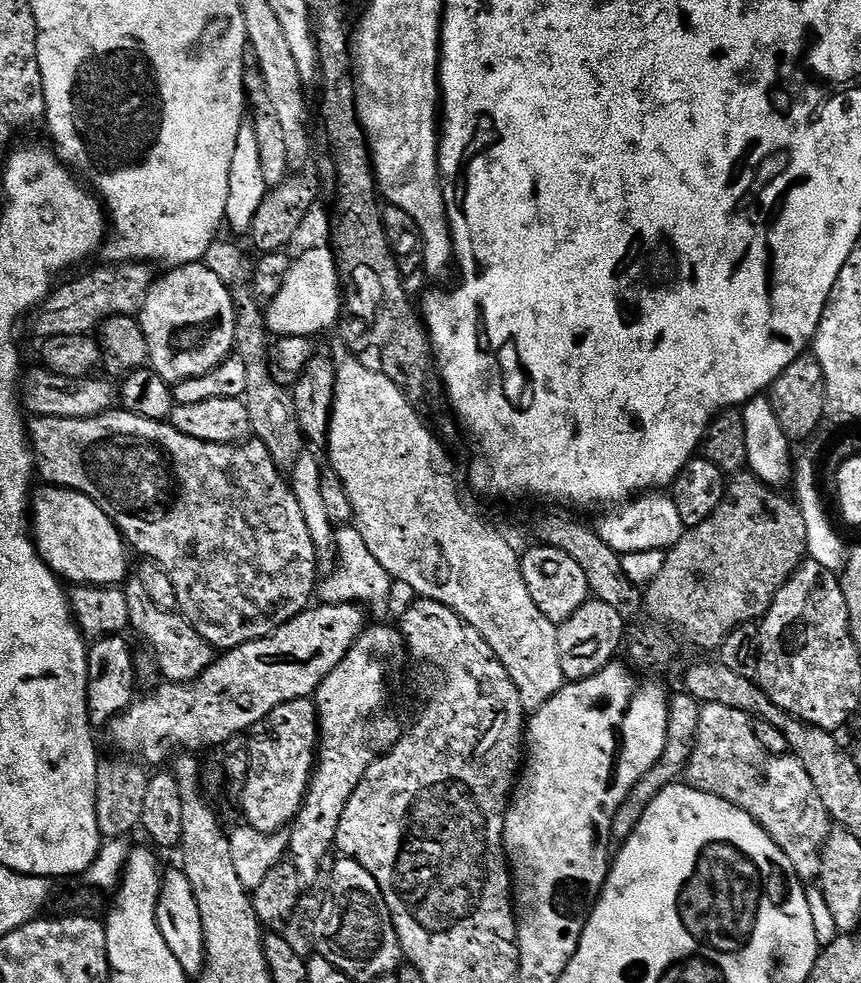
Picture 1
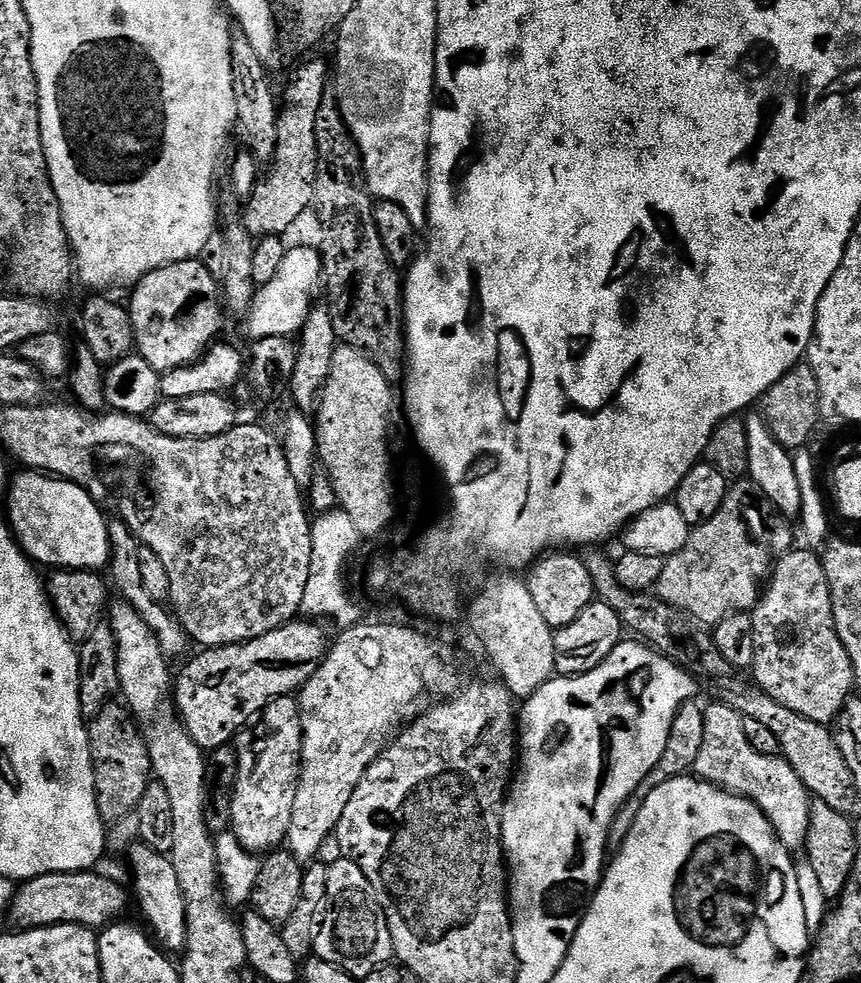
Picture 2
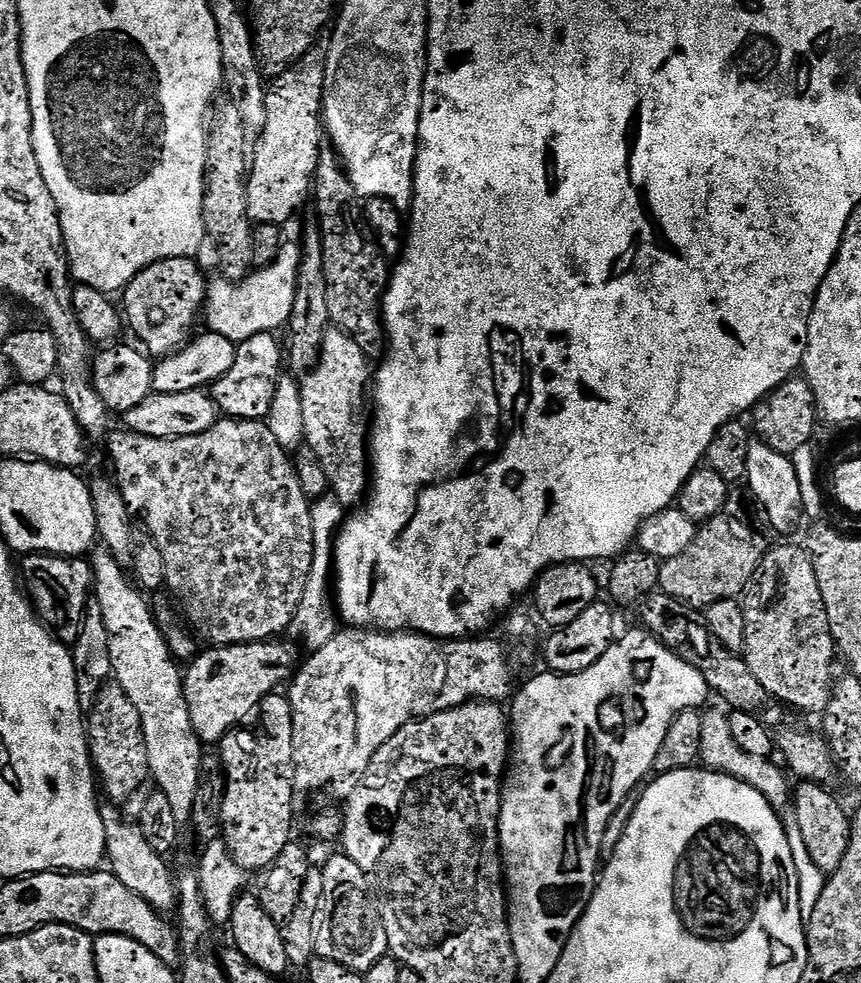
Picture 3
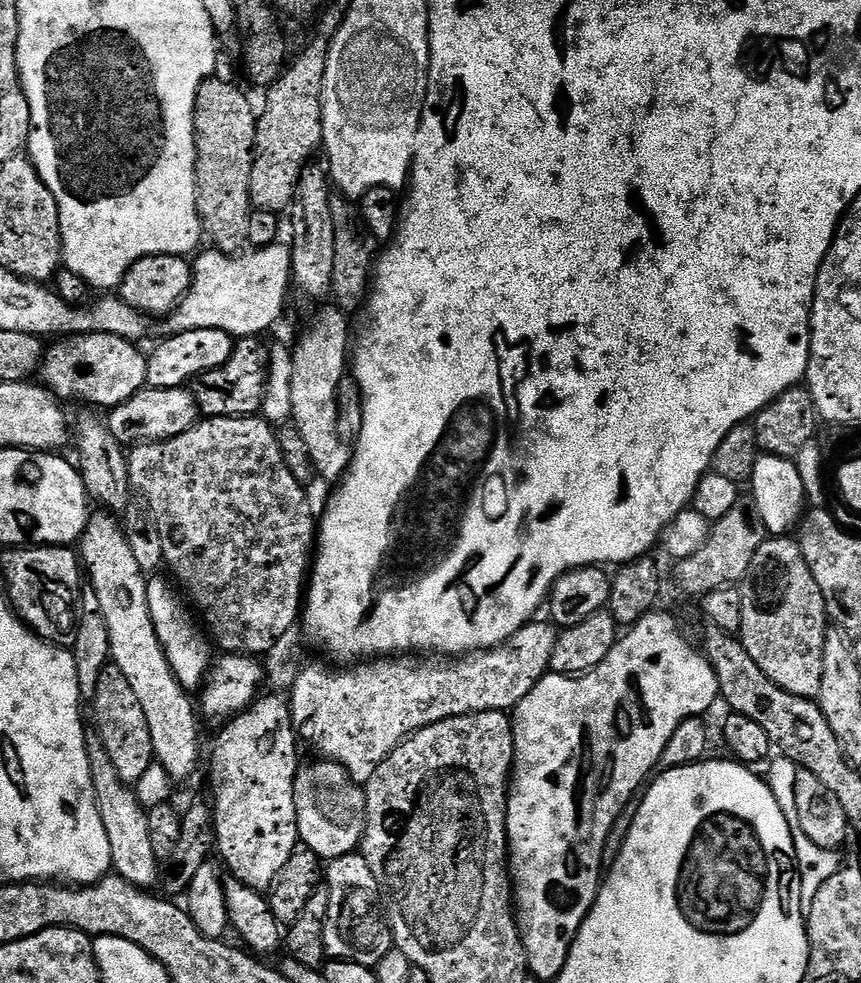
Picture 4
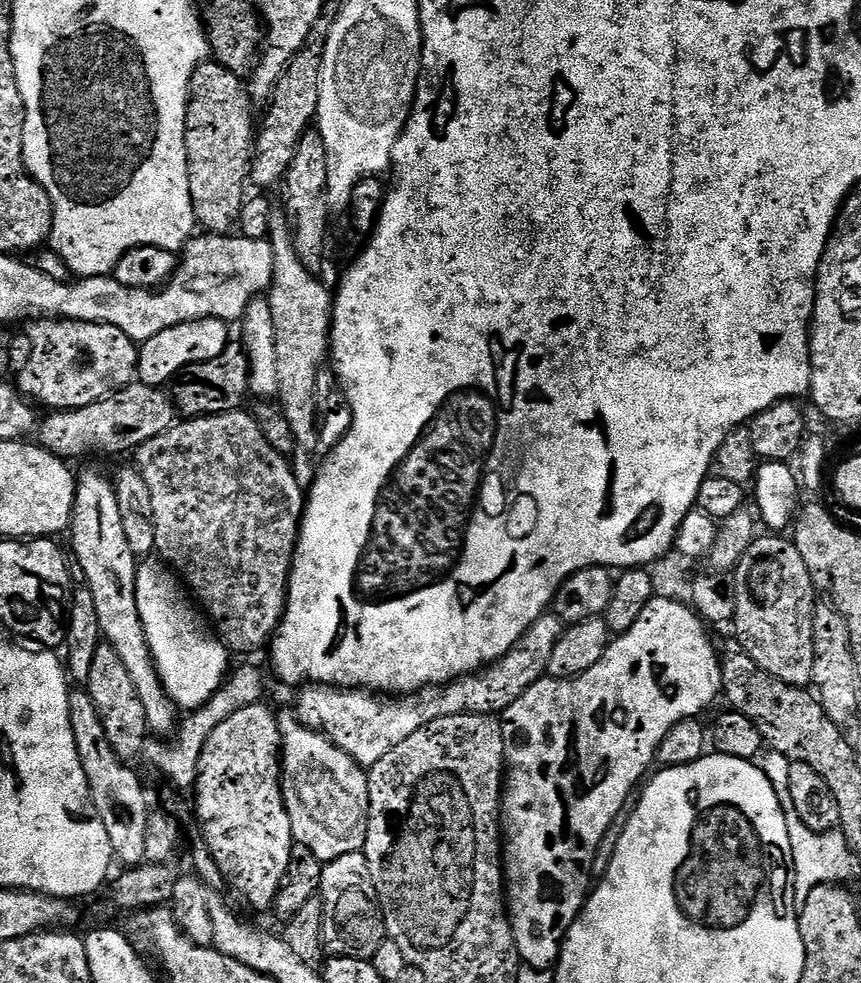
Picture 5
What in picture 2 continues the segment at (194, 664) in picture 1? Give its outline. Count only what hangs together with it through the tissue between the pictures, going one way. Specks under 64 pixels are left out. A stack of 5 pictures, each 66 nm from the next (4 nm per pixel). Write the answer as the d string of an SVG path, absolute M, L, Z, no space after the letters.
M119 518L113 519L108 526L108 537L110 538L110 546L112 547L112 559L110 561L110 573L112 572L111 583L114 585L116 583L116 588L121 592L123 599L127 603L131 604L134 610L138 610L138 614L146 622L146 626L150 626L150 630L158 638L158 646L162 646L165 656L169 658L175 658L175 656L189 655L188 647L190 647L190 641L187 632L185 632L182 625L180 625L179 620L176 619L175 615L161 601L150 598L150 594L146 591L146 586L142 582L142 562L140 561L140 549L142 547L139 540L137 540L136 535L128 529L126 522Z

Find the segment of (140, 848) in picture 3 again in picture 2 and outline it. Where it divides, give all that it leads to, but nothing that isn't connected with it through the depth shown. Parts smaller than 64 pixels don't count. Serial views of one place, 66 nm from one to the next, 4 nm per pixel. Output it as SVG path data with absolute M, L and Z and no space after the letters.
M143 842L133 844L126 853L126 859L132 863L130 888L134 893L135 903L136 900L140 903L140 908L144 911L149 926L152 927L151 935L169 953L183 953L184 943L188 940L186 898L182 898L182 886L178 882L178 873L174 871L171 859L163 852L155 852L153 848L146 846Z

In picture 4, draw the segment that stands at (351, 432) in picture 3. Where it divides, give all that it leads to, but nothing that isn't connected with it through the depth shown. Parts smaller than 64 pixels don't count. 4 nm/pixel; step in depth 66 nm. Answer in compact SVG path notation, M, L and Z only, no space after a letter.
M335 306L324 308L312 320L312 325L305 330L292 353L292 377L290 378L290 402L292 403L291 423L298 434L302 434L302 442L306 442L306 450L310 450L312 467L315 475L329 482L343 480L348 465L352 463L352 452L344 445L340 437L340 428L336 423L340 420L340 404L336 399L340 396L340 383L350 368L350 332L348 336L348 320L341 309Z

